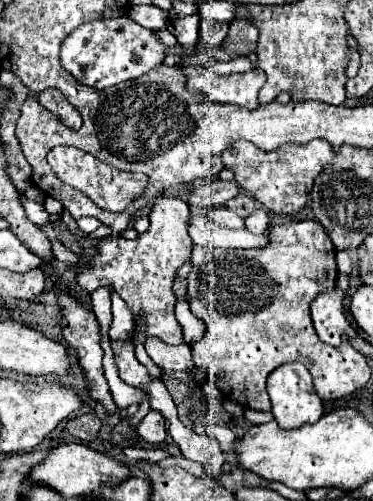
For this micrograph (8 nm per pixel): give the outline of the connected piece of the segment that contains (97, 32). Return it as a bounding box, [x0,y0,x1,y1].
[60,16,168,90]

